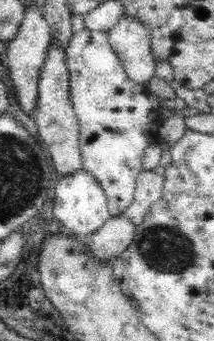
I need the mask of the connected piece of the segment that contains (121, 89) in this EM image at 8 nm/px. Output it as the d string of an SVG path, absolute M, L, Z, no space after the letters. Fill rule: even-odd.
M84 28L72 35L64 50L70 75L70 100L79 120L79 145L83 168L103 188L112 216L120 216L134 200L136 180L143 170L141 157L143 157L147 145L156 142L159 137L158 131L162 121L162 113L157 109L157 102L151 100L150 92L146 86L136 84L129 79L119 56L108 42L106 32Z

